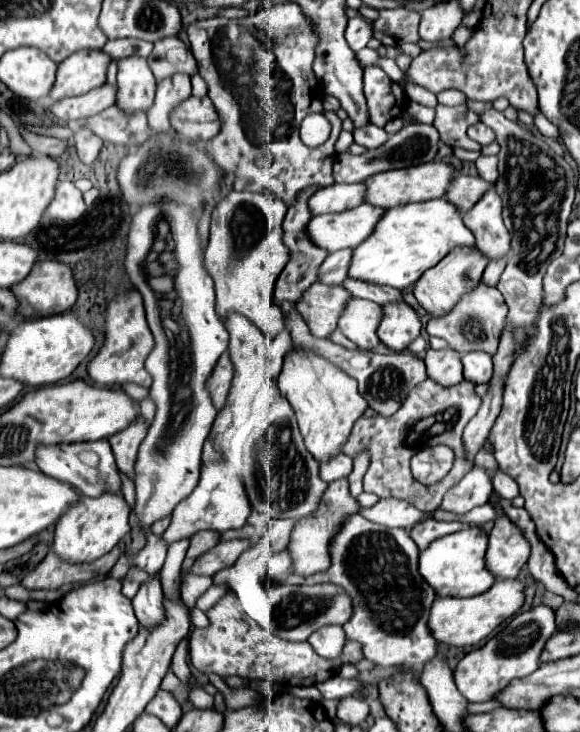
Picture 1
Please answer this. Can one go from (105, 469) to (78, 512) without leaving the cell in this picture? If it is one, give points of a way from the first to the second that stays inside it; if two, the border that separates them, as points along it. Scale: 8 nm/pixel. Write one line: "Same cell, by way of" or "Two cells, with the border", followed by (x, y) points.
Two cells, with the border (80, 494), (89, 497), (100, 497), (101, 493), (104, 493), (105, 491), (121, 492)

